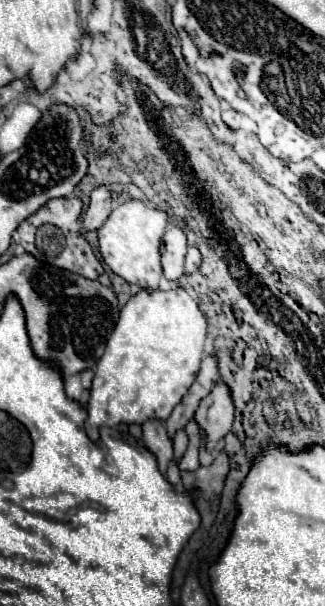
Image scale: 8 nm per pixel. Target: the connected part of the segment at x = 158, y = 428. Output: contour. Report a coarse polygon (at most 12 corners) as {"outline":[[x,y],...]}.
{"outline":[[160,419],[142,425],[144,445],[156,455],[160,471],[172,461],[172,439]]}

